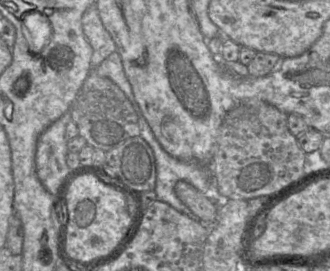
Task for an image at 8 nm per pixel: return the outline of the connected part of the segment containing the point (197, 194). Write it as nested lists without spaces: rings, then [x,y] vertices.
[[[178,181],[174,186],[176,196],[185,204],[199,221],[213,225],[217,218],[218,208],[203,193],[185,181]]]

